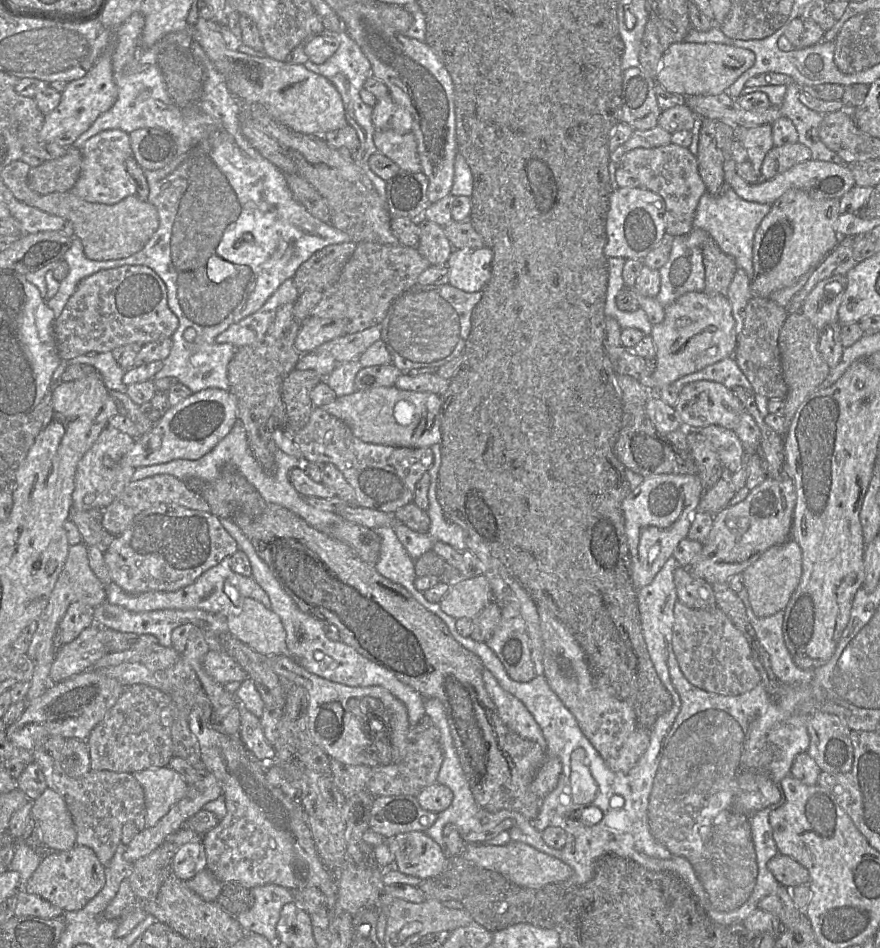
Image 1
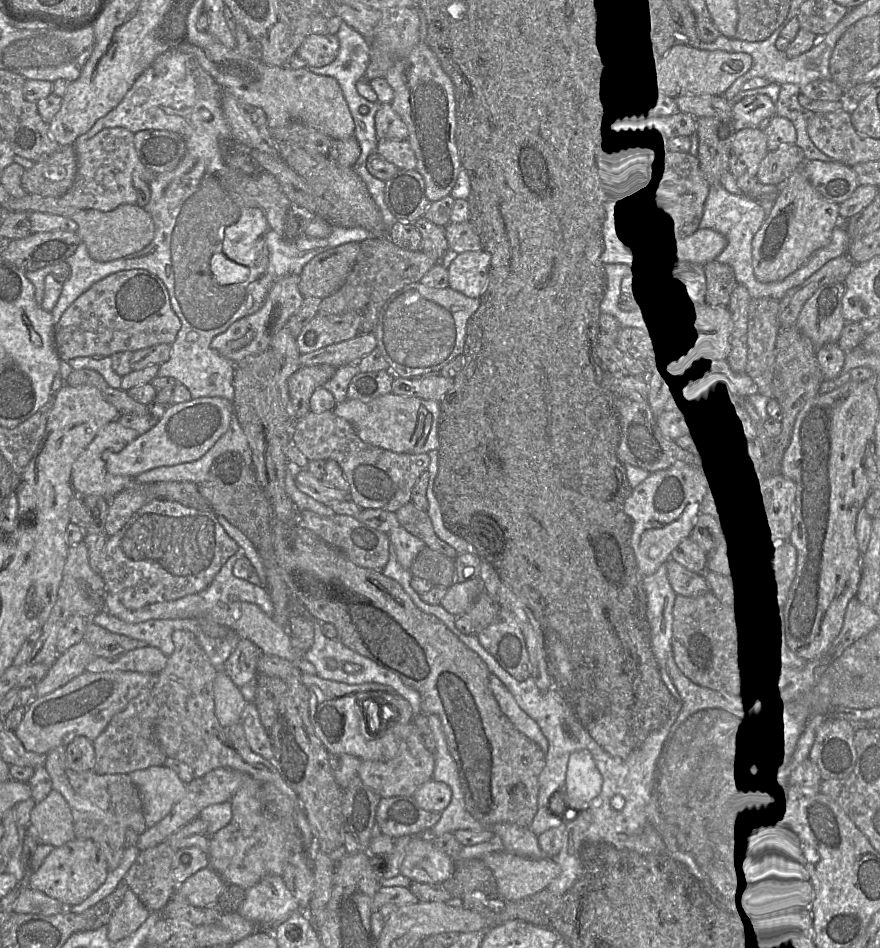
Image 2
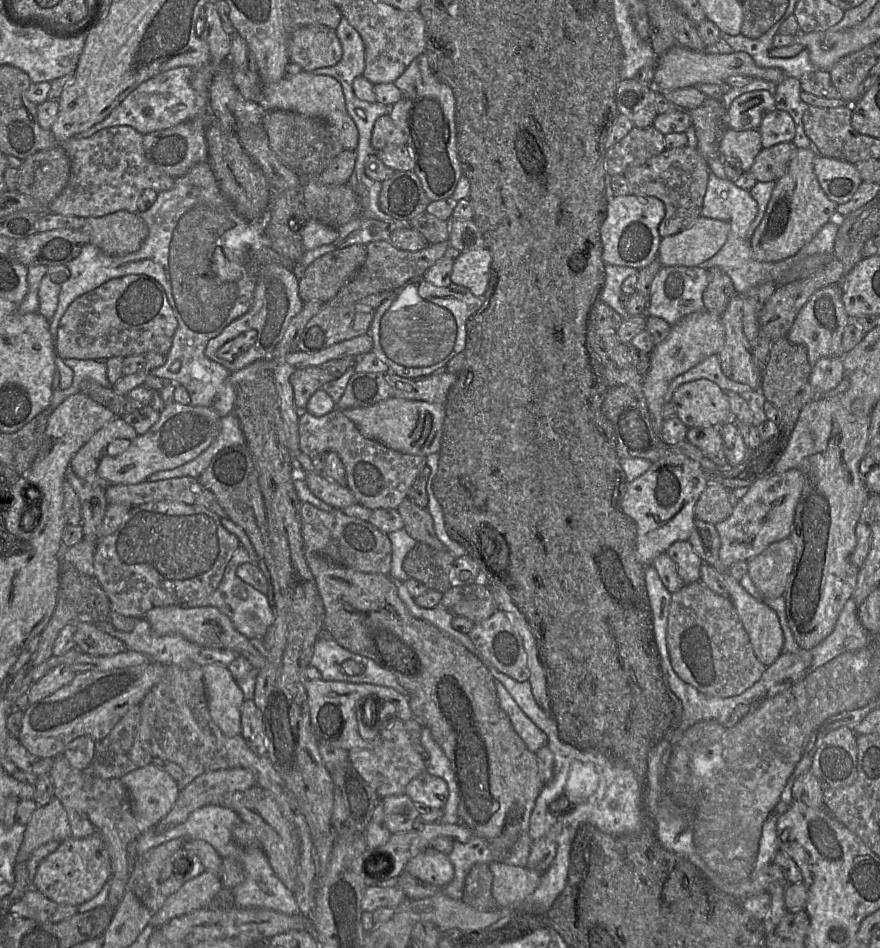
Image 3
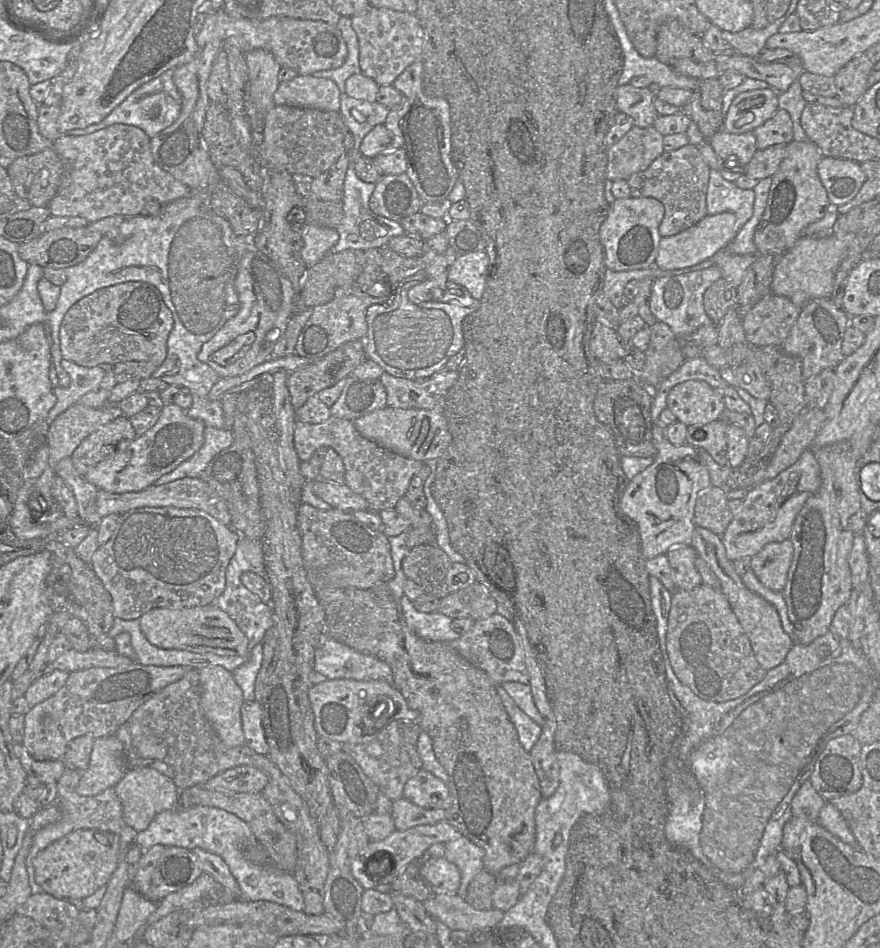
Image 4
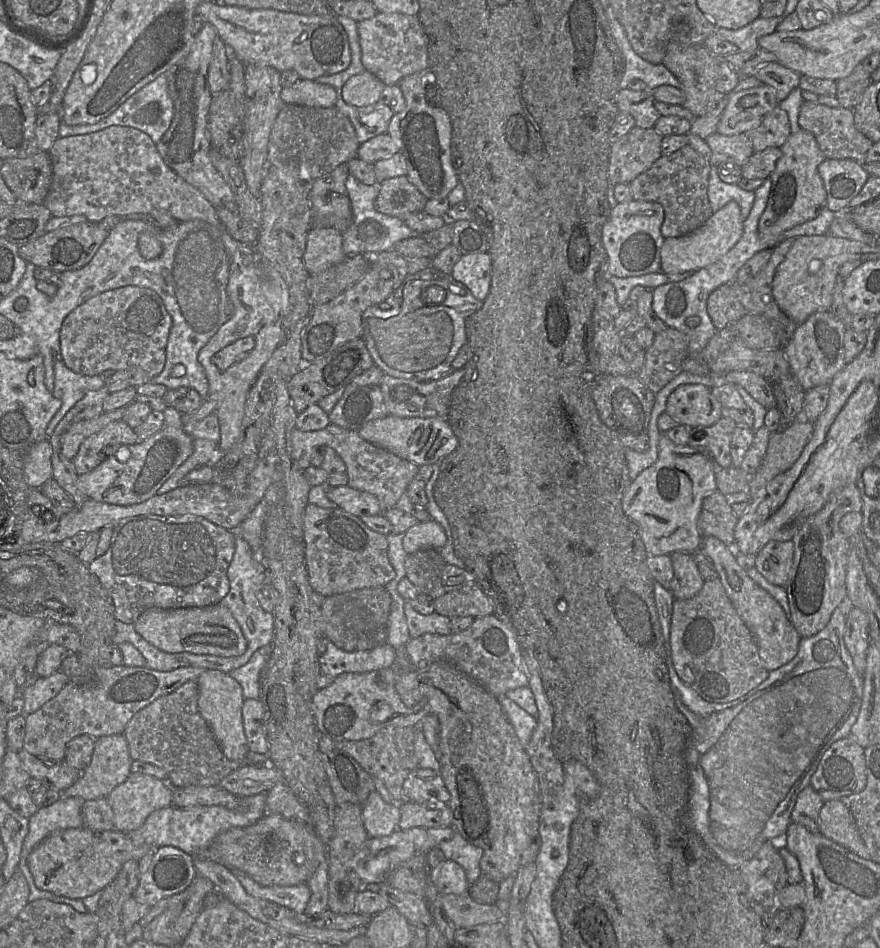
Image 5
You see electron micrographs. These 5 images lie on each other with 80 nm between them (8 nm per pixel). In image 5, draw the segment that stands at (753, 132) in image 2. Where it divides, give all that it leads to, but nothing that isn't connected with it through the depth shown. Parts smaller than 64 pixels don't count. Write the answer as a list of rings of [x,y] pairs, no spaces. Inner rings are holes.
[[[715,132],[709,135],[705,141],[712,152],[709,162],[711,166],[715,167],[726,160],[732,160],[742,167],[755,152],[747,133],[726,136]]]

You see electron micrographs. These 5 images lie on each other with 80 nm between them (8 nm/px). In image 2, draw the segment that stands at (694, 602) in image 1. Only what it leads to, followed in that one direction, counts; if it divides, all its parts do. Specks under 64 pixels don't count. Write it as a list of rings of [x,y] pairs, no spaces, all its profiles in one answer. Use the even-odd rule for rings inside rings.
[[[666,562],[668,579],[677,596],[697,597],[711,592],[703,574],[689,571],[678,562]]]

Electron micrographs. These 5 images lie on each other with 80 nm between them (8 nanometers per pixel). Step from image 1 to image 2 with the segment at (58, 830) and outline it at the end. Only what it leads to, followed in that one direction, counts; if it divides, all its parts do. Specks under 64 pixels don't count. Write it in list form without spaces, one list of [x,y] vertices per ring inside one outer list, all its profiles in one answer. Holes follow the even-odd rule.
[[[53,789],[43,801],[36,803],[33,807],[28,828],[34,830],[39,845],[50,845],[58,848],[75,839],[70,808],[61,794]]]

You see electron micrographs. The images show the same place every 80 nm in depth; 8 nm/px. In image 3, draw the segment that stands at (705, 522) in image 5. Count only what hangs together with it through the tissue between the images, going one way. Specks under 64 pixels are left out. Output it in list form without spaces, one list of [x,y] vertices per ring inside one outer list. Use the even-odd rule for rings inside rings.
[[[709,483],[694,507],[695,518],[713,525],[726,520],[733,511],[728,492],[719,483]]]

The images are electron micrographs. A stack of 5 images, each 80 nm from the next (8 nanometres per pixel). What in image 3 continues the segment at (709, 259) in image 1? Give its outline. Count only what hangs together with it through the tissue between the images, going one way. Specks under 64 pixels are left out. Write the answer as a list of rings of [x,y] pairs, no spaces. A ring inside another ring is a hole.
[[[714,266],[708,269],[708,284],[703,292],[703,302],[707,311],[722,316],[736,293],[731,278],[721,268]]]

